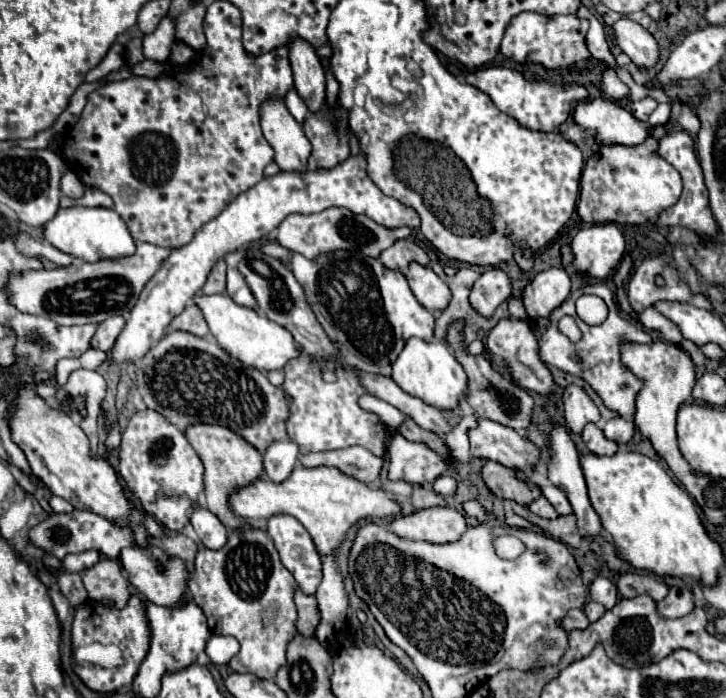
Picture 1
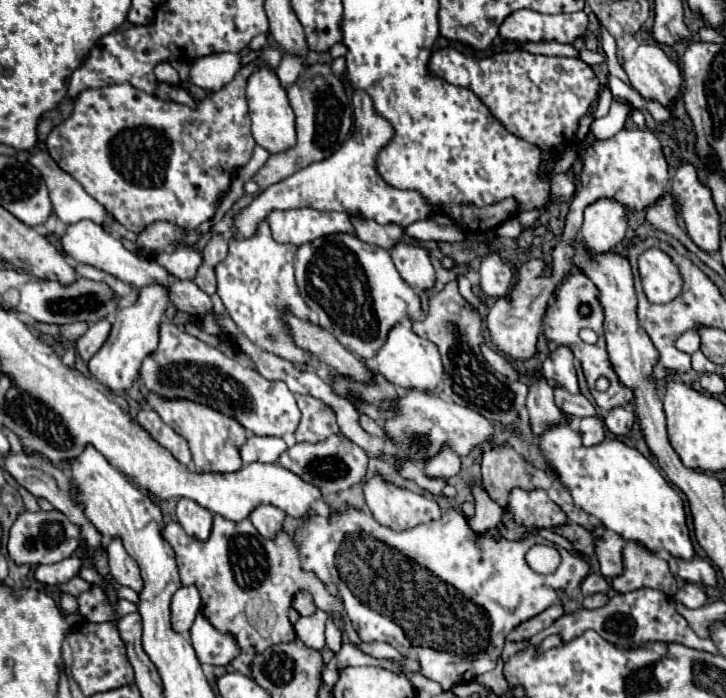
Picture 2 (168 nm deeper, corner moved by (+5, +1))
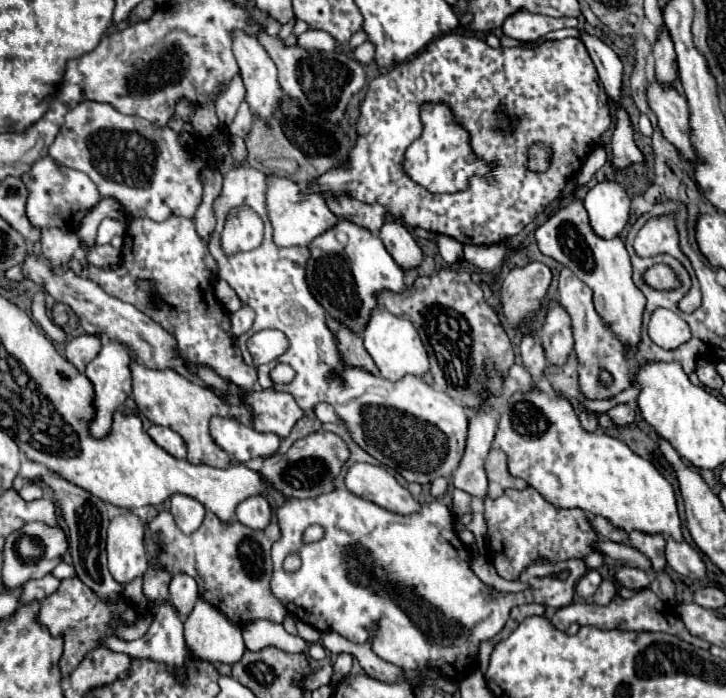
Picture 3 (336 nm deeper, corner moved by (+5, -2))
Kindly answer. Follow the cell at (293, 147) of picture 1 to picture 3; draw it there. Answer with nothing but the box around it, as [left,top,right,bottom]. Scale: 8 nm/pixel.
[232,29,284,119]

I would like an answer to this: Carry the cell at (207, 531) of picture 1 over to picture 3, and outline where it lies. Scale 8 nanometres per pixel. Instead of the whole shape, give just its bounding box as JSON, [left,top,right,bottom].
[170,495,204,535]

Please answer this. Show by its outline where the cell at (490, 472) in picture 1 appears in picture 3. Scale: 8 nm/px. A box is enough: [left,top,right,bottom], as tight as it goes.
[486,449,528,499]

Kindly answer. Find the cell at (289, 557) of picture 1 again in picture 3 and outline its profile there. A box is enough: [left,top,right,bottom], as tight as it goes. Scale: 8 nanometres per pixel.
[236,495,272,529]

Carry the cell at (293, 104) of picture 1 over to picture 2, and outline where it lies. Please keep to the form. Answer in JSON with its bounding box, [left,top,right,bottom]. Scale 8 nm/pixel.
[276,54,304,90]

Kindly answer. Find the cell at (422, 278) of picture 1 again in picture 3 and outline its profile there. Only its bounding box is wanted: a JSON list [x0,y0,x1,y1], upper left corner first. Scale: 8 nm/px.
[378,219,422,269]

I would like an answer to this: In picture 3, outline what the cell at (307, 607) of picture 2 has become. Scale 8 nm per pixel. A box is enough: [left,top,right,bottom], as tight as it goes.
[270,487,586,681]

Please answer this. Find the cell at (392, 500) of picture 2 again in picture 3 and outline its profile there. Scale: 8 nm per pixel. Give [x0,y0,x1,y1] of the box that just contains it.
[344,463,420,515]

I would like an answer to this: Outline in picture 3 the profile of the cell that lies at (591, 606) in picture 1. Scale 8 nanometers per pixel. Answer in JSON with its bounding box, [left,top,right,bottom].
[594,579,618,605]

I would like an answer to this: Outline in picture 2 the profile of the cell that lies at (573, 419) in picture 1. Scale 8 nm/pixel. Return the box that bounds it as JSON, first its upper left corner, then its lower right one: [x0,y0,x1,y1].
[542,348,580,394]

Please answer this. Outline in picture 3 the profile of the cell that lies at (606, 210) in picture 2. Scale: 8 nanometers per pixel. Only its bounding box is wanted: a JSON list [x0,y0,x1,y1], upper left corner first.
[584,181,630,239]

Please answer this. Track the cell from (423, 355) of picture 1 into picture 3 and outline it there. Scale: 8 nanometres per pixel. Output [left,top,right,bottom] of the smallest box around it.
[362,307,428,381]

